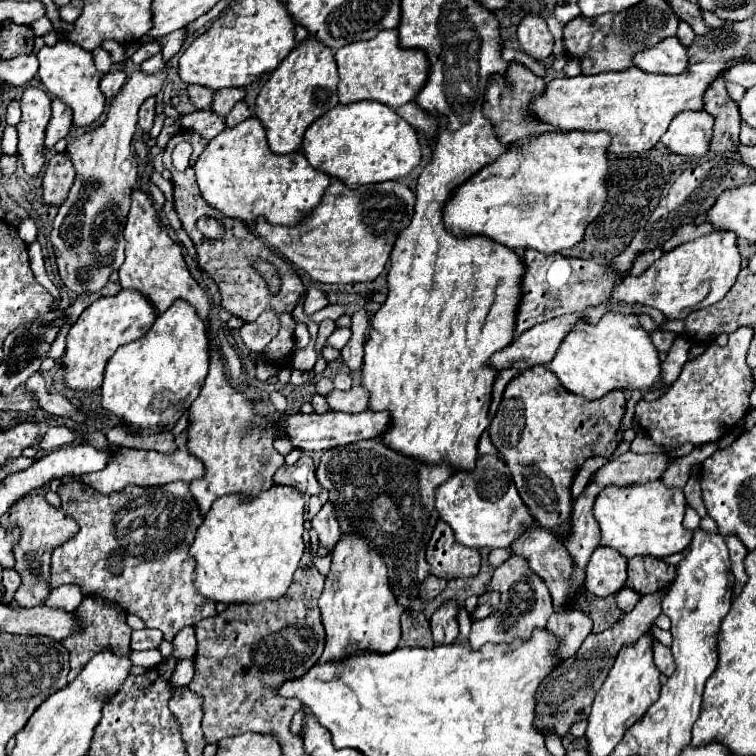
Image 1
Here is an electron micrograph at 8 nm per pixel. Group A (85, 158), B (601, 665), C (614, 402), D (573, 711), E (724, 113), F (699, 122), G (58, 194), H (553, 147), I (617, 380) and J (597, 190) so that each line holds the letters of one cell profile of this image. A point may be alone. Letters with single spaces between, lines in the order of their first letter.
A
B D
C
E
F
G
H J
I

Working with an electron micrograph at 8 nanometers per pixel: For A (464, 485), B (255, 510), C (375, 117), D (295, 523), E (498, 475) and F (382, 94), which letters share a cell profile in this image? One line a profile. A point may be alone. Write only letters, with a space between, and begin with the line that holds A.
A E
B D
C
F

